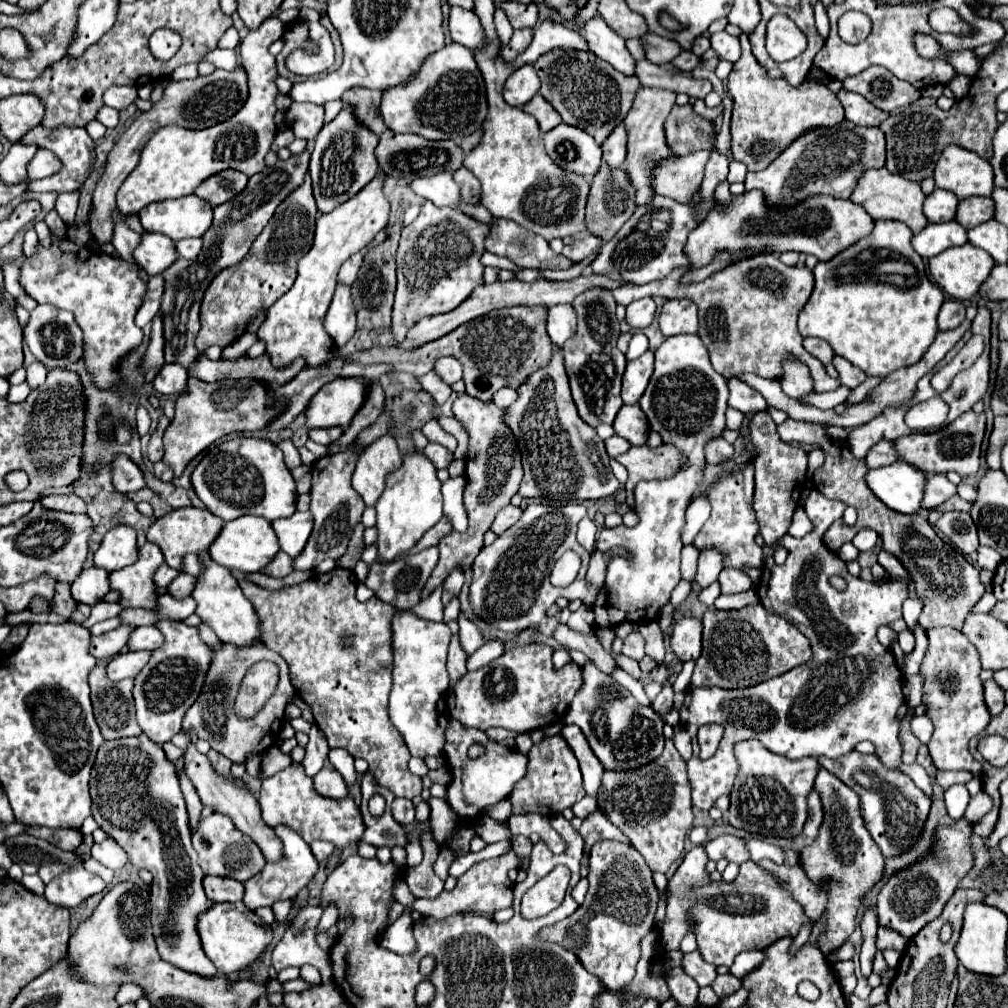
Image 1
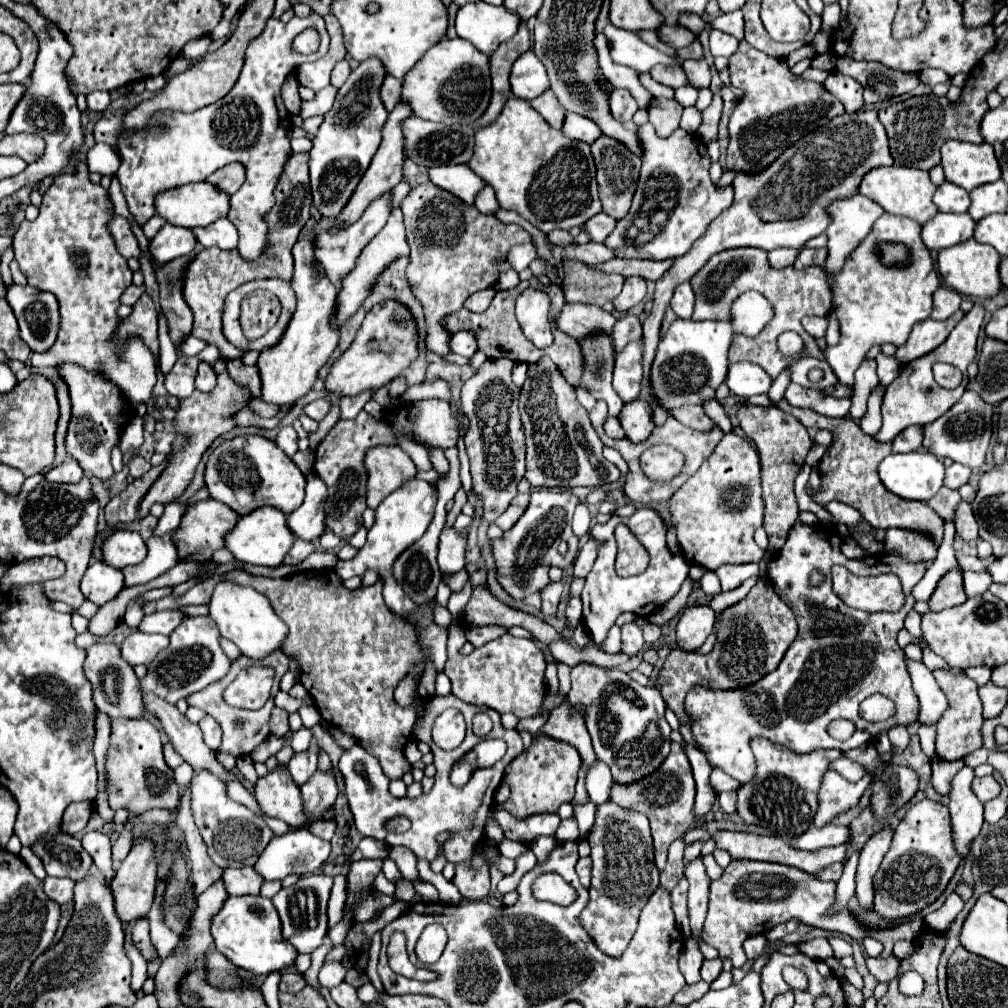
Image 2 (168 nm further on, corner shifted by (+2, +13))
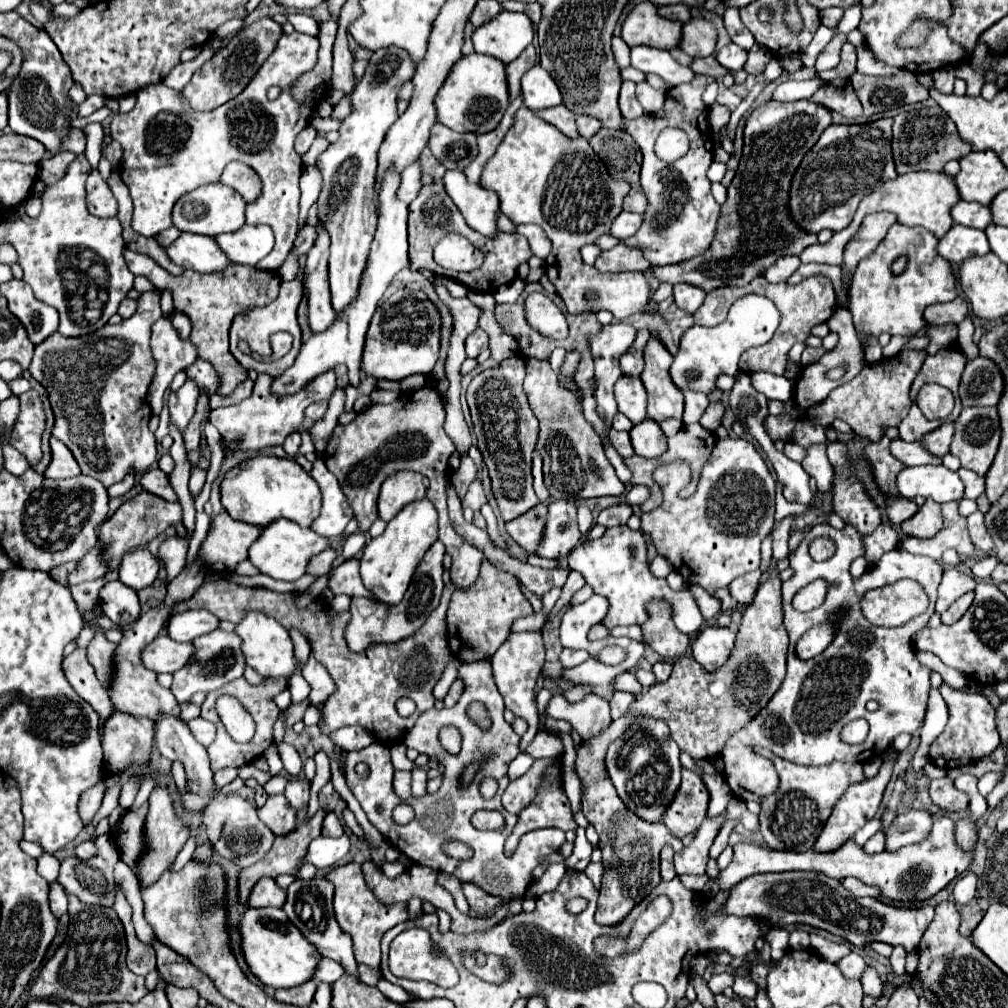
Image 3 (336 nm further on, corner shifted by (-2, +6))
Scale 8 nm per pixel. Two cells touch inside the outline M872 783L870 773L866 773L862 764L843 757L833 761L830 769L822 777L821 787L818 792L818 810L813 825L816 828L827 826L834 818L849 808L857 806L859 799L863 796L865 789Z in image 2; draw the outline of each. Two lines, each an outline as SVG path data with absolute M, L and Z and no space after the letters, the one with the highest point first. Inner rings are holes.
M847 757L833 761L833 763L830 764L830 770L837 771L838 774L841 774L841 776L845 777L849 782L857 782L866 774L865 767L862 767L862 764L850 760Z
M830 770L822 777L818 792L818 810L813 825L816 828L827 826L834 818L849 808L857 806L865 789L872 783L870 773L861 780L849 782L837 771Z

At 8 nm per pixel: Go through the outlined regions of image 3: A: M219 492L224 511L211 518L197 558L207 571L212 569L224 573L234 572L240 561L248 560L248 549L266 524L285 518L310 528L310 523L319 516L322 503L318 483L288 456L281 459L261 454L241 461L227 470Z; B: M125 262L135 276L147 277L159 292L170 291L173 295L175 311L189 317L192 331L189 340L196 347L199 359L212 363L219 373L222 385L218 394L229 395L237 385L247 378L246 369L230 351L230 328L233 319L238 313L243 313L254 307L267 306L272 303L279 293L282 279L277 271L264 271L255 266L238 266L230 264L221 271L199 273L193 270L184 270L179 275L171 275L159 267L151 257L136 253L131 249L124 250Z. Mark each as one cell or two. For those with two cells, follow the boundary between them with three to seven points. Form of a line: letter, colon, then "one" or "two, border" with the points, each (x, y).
A: two, border (224, 511), (226, 510), (238, 520), (248, 522), (260, 528)
B: one

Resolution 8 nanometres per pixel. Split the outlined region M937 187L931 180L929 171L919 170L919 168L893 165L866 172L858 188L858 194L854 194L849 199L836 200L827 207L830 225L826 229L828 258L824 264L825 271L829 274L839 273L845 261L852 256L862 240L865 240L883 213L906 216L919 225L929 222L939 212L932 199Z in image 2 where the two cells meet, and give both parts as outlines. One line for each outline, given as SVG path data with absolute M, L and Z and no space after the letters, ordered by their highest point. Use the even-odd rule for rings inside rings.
M893 165L874 168L866 172L858 188L858 193L877 202L884 208L885 213L906 216L910 220L915 220L919 225L924 225L939 212L932 199L937 187L931 180L929 171L904 165Z
M858 193L849 197L849 199L832 202L827 207L827 212L830 214L830 225L826 229L828 258L826 264L824 264L824 269L829 274L834 274L841 271L845 261L852 256L862 240L865 240L877 219L885 213L885 210L877 202L873 202L870 198Z

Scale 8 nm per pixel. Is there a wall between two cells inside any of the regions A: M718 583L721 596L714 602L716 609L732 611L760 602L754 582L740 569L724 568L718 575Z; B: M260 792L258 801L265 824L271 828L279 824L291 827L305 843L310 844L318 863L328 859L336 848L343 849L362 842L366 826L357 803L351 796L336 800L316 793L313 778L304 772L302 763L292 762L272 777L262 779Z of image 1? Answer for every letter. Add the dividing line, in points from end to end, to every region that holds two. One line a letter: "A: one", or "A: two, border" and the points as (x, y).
A: two, border (754, 587), (740, 592), (721, 594)
B: two, border (310, 844), (317, 839), (327, 840), (335, 848)

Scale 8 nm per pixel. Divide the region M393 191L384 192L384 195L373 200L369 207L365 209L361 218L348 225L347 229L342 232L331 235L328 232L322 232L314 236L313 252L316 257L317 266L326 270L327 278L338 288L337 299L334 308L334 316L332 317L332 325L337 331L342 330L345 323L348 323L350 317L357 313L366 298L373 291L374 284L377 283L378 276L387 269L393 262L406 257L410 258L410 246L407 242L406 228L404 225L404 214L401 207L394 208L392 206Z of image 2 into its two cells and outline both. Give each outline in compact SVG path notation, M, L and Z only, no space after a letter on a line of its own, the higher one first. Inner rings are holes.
M393 191L384 192L384 195L373 200L369 207L365 209L361 218L348 225L342 232L331 235L328 232L322 232L314 236L313 252L316 257L317 266L326 270L327 278L333 283L335 288L340 289L345 276L352 272L357 258L361 255L361 249L367 245L373 237L378 234L385 226L389 215L394 210L392 206Z
M398 207L391 212L383 229L361 249L361 255L357 258L352 272L349 272L342 281L341 288L338 289L334 316L332 317L333 328L337 331L342 330L344 324L348 323L350 317L357 313L366 298L370 296L378 276L381 276L388 266L402 257L410 258L410 246L406 237L404 214L402 214L401 207Z

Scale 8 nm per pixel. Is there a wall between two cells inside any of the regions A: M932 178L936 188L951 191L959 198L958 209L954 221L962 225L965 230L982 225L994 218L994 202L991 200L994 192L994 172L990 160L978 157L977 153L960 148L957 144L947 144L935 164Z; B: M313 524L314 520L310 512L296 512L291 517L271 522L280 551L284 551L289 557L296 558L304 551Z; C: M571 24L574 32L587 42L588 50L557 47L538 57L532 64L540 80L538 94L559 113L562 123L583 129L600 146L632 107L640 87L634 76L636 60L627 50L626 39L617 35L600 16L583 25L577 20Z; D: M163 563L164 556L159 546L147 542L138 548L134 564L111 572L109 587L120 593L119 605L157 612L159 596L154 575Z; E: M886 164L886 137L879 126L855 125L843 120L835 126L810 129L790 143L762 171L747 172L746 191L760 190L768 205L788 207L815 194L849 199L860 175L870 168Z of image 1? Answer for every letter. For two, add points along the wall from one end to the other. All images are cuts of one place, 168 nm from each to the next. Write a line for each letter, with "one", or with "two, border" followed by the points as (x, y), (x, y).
A: two, border (990, 196), (971, 195), (960, 200)
B: one
C: two, border (588, 50), (624, 74), (633, 76)
D: one
E: one

